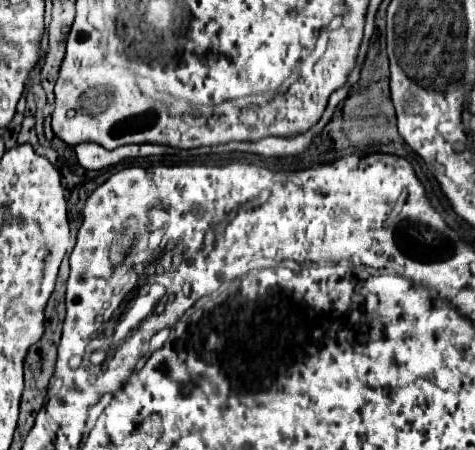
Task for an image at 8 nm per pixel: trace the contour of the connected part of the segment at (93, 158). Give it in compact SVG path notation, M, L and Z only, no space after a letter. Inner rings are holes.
M83 142L83 144L75 146L77 160L85 170L101 170L101 168L113 166L121 160L135 158L137 152L139 152L139 146L135 146L135 144L133 146L121 146L121 148L115 148L111 152L105 150L103 146L95 144L95 142Z

